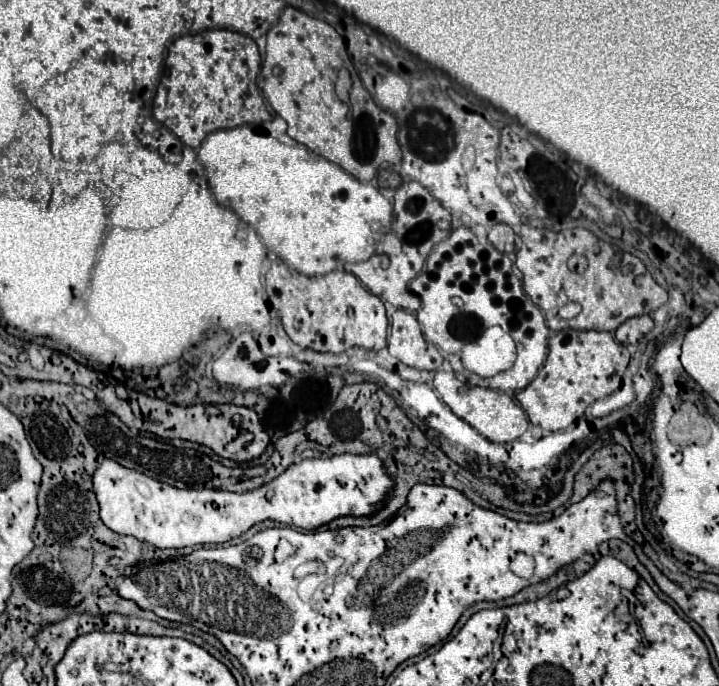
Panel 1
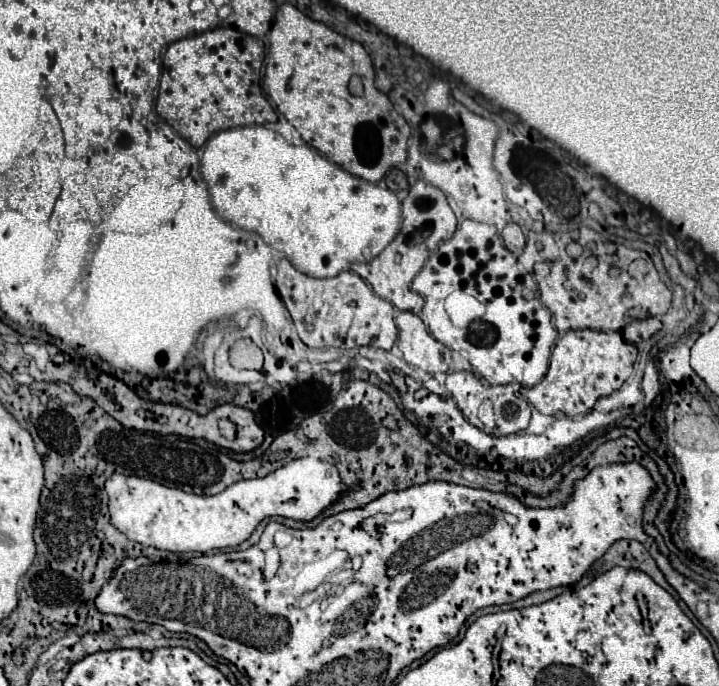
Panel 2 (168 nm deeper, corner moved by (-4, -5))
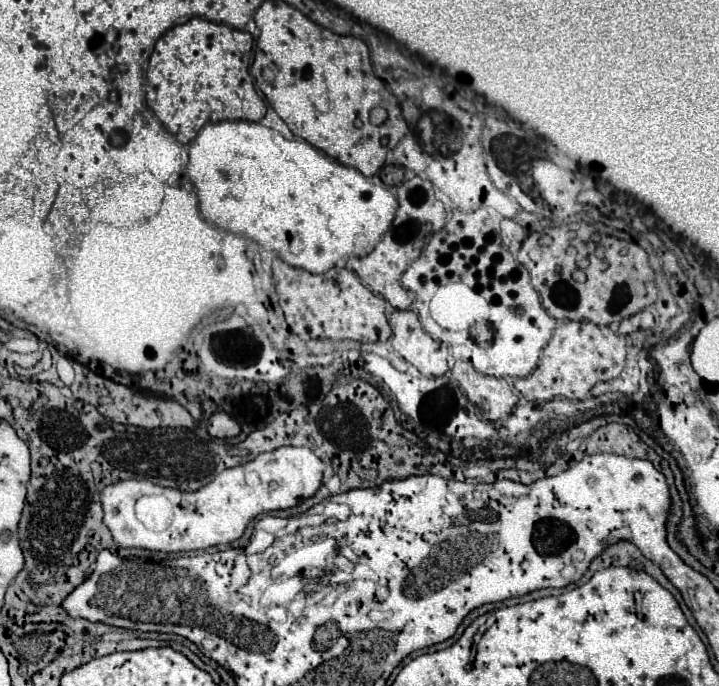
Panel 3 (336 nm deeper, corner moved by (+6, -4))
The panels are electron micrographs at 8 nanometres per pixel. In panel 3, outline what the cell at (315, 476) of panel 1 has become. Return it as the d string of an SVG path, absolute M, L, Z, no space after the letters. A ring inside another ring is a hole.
M278 447L266 453L256 455L256 459L246 461L242 465L224 469L216 475L214 481L202 485L198 491L178 491L160 485L152 485L150 481L118 481L114 485L104 487L100 493L100 501L104 507L104 525L110 529L112 539L118 547L140 547L152 551L196 551L232 543L244 535L246 525L266 511L288 509L304 501L304 497L312 497L322 483L324 463L314 455L310 447Z

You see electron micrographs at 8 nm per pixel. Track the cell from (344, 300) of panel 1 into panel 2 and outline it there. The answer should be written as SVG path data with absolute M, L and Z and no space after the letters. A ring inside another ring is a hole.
M288 260L278 264L276 288L282 296L300 340L310 348L360 348L374 346L390 350L396 342L398 330L394 324L394 308L390 302L374 296L364 280L354 272L340 272L334 278L312 278L298 272Z

